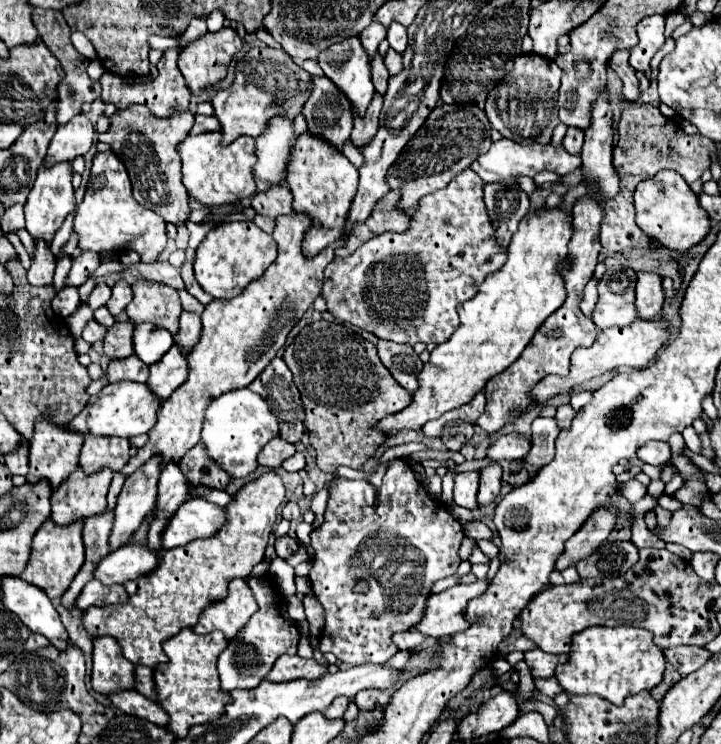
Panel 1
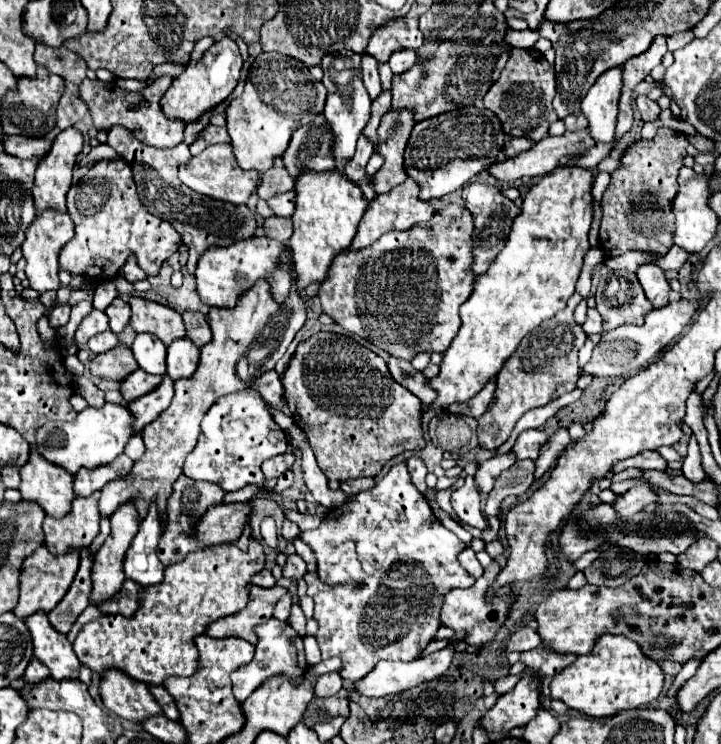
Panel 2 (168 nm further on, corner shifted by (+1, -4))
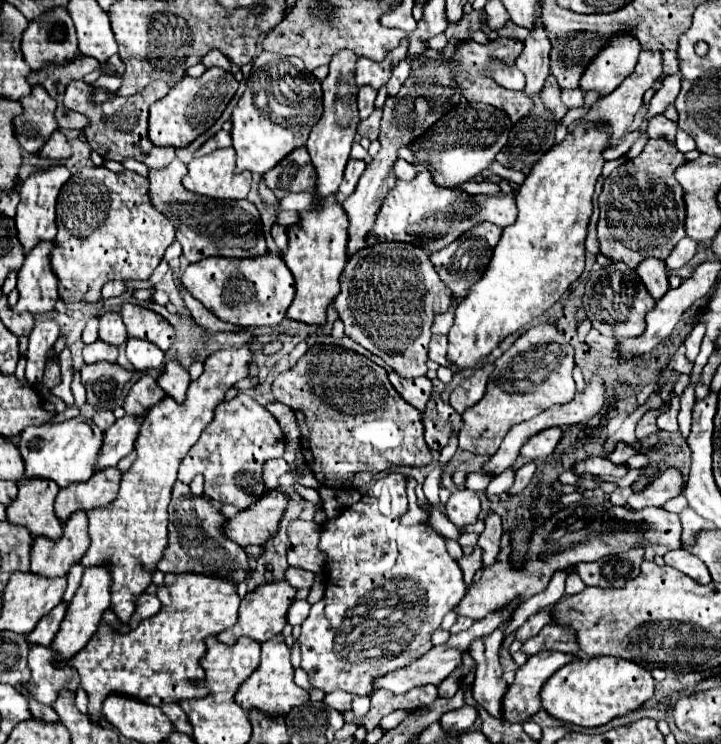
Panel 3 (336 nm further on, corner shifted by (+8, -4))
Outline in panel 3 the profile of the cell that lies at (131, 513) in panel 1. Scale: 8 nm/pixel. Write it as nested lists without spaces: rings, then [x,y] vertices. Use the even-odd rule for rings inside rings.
[[[89,566],[89,570],[85,570],[83,578],[81,578],[81,586],[75,592],[69,610],[65,614],[65,620],[61,622],[61,630],[57,634],[57,638],[53,640],[53,650],[59,652],[61,662],[67,662],[71,656],[75,656],[81,646],[85,646],[89,642],[89,638],[95,634],[99,622],[101,622],[101,614],[109,608],[109,570],[101,570],[99,566]]]

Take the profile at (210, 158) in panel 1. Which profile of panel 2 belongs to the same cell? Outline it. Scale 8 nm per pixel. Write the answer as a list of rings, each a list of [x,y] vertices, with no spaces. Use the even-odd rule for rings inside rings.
[[[230,144],[208,146],[202,154],[194,156],[188,166],[180,166],[178,178],[182,180],[182,184],[186,184],[188,188],[192,188],[198,194],[204,194],[204,196],[216,198],[216,200],[224,200],[224,202],[232,202],[232,204],[248,202],[250,194],[258,186],[258,172],[242,170],[236,164],[236,158],[232,154],[232,146]]]

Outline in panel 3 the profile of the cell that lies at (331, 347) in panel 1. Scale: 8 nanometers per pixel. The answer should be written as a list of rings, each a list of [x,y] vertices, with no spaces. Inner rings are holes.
[[[313,344],[297,360],[297,364],[281,372],[273,382],[273,396],[277,402],[287,404],[297,418],[301,430],[301,448],[305,462],[313,476],[329,488],[363,488],[371,478],[391,466],[427,466],[433,458],[423,438],[421,412],[413,410],[409,402],[401,402],[401,396],[389,386],[387,370],[363,354],[347,350],[343,346]]]

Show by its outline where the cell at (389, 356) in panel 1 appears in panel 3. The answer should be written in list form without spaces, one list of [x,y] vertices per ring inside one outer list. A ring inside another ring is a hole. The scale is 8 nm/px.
[[[389,372],[389,382],[393,388],[401,394],[403,400],[407,400],[411,406],[415,406],[419,412],[425,410],[427,400],[433,394],[433,384],[427,376],[421,378],[401,378],[397,372]]]

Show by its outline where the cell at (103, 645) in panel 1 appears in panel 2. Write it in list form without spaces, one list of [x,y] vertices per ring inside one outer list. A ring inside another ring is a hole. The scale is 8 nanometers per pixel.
[[[112,670],[112,674],[100,682],[100,696],[110,712],[136,724],[150,716],[162,714],[162,708],[152,698],[148,686],[142,682],[132,682],[132,678],[120,674],[120,670]]]

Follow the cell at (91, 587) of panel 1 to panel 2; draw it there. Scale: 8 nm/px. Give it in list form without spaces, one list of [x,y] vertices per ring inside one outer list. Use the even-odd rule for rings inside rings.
[[[126,580],[122,590],[116,594],[116,598],[112,598],[112,602],[106,602],[104,606],[98,606],[104,614],[120,614],[126,618],[132,618],[140,606],[140,590],[142,584],[134,582],[134,580]]]

